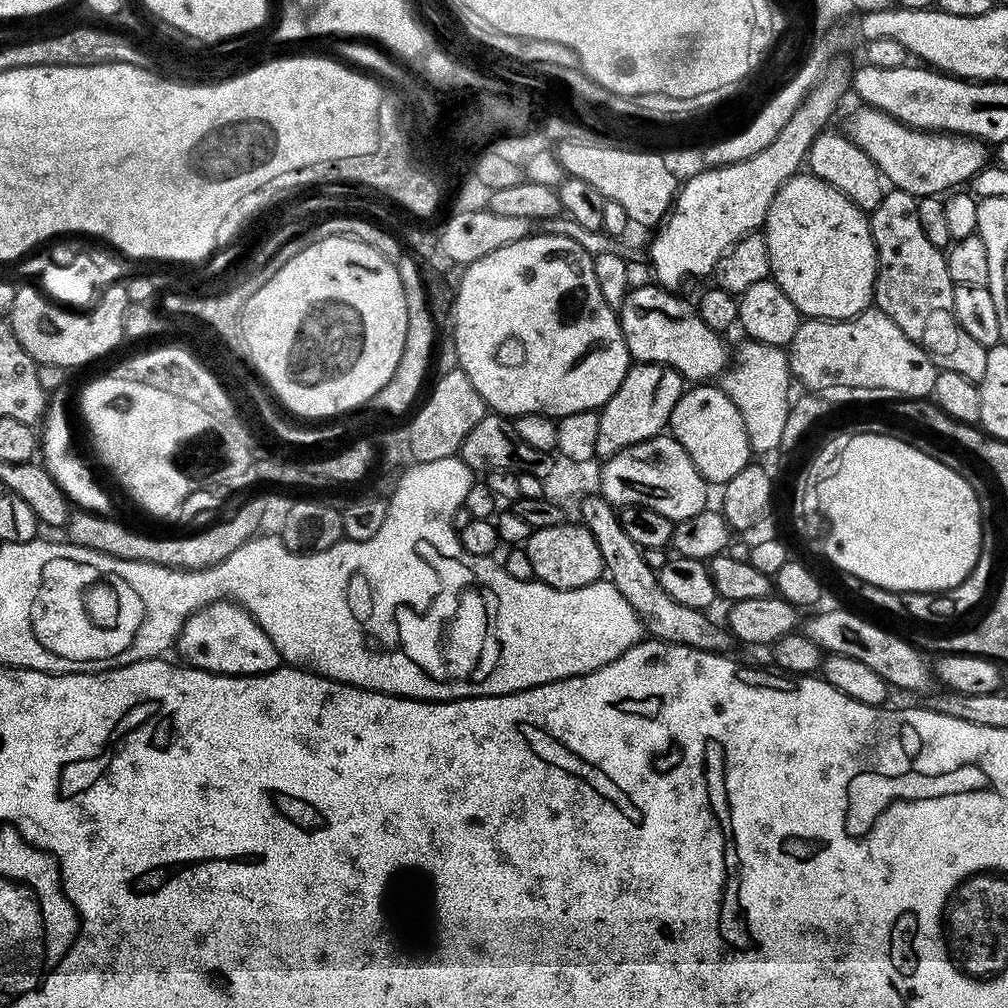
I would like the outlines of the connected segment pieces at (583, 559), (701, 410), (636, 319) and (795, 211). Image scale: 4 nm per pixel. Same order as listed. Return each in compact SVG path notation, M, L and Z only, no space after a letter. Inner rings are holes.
M563 522L558 525L538 528L528 535L523 545L525 554L530 558L530 566L534 566L534 577L551 588L581 588L601 579L602 565L598 542L585 528L583 523Z
M692 386L683 393L674 406L670 432L684 447L686 454L690 454L705 481L712 486L723 486L750 463L753 450L748 442L742 414L738 414L738 406L734 406L723 388L708 387L712 386Z
M652 282L629 287L618 307L629 357L636 362L667 364L688 382L711 381L711 376L719 377L726 368L723 339L702 322L691 303L676 295L680 294Z
M797 174L777 190L762 225L771 279L809 319L850 320L867 311L876 287L877 252L871 221L849 197L813 174Z

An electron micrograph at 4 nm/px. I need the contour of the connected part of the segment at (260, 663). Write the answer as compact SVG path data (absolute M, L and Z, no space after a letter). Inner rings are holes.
M217 602L199 608L182 626L174 648L180 651L179 659L185 665L221 676L258 676L273 672L282 664L280 651L259 622L234 602Z

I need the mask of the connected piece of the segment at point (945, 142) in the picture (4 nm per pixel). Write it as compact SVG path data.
M864 106L864 116L856 124L848 120L846 128L856 128L856 132L846 132L848 138L853 143L860 140L859 148L868 154L889 185L917 198L940 196L948 188L952 190L969 183L989 161L987 145L979 139L917 130L877 108Z

